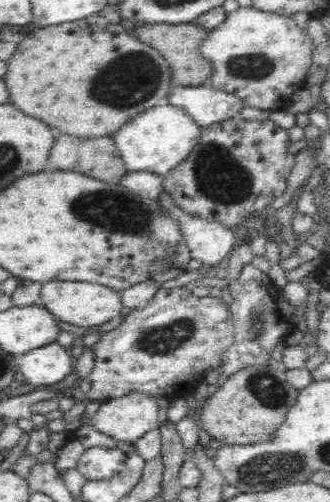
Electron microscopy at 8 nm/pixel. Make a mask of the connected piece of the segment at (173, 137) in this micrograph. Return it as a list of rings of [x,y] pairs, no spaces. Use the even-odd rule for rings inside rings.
[[[167,103],[148,108],[124,124],[113,138],[128,171],[147,171],[164,176],[187,158],[201,138],[199,126],[182,108]]]

